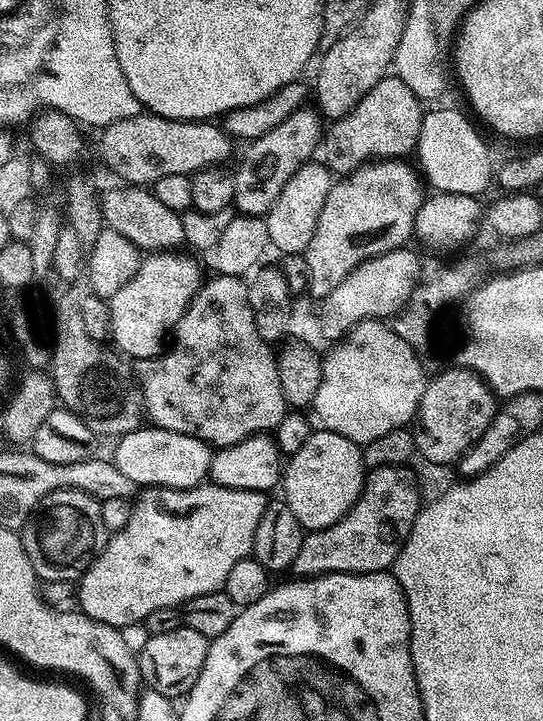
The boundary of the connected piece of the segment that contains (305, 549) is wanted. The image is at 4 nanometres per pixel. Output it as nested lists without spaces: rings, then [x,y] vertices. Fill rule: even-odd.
[[[382,466],[365,475],[360,497],[338,522],[309,531],[291,571],[297,577],[321,576],[327,572],[383,572],[395,565],[412,523],[420,513],[420,480],[412,466]]]

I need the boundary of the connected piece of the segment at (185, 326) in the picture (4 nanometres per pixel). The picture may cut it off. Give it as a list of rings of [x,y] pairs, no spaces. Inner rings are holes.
[[[216,274],[211,278],[213,280],[205,279],[203,283],[201,283],[199,292],[197,292],[196,297],[193,298],[191,304],[188,306],[188,311],[185,312],[183,318],[176,323],[174,329],[176,345],[174,345],[173,348],[171,345],[167,351],[151,360],[135,361],[134,372],[138,377],[139,392],[143,400],[143,411],[146,413],[148,420],[149,418],[152,419],[149,421],[151,421],[155,427],[174,430],[178,434],[190,434],[194,438],[204,440],[207,444],[211,444],[213,449],[219,450],[234,446],[238,442],[242,442],[251,436],[271,433],[282,422],[286,411],[286,401],[282,394],[282,382],[278,382],[278,366],[276,365],[277,353],[274,351],[273,345],[269,343],[269,341],[264,340],[262,334],[258,334],[258,326],[254,326],[254,310],[250,306],[247,283],[238,276]]]

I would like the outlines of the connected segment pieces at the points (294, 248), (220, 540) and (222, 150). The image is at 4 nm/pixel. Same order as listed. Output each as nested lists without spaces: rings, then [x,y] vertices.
[[[319,162],[303,164],[290,182],[282,186],[282,194],[278,194],[278,202],[270,206],[265,224],[269,230],[269,242],[273,249],[284,256],[298,256],[310,246],[310,238],[314,238],[314,230],[318,230],[318,218],[322,218],[322,206],[326,206],[326,194],[330,194],[334,183],[333,173]]]
[[[205,482],[193,488],[144,488],[135,497],[130,522],[126,522],[126,526],[122,530],[111,533],[105,539],[104,549],[96,556],[96,561],[80,577],[78,581],[79,611],[98,622],[108,624],[112,628],[121,629],[128,624],[144,621],[153,610],[162,610],[162,606],[170,606],[171,608],[182,606],[190,598],[198,598],[198,594],[221,591],[230,570],[237,565],[240,559],[252,556],[254,530],[258,530],[258,521],[262,518],[262,510],[266,510],[268,502],[269,497],[265,493],[255,492],[254,490],[230,490],[226,486],[218,486],[211,482]]]
[[[141,114],[104,125],[100,136],[99,159],[113,176],[121,176],[125,185],[151,186],[166,174],[193,176],[198,170],[223,165],[234,147],[223,127],[216,122],[167,120],[161,116]]]

